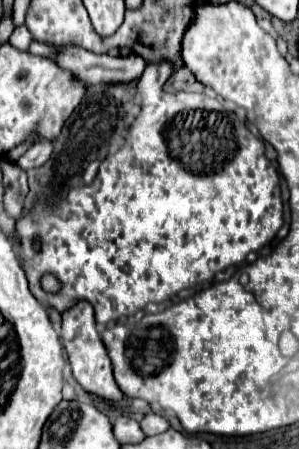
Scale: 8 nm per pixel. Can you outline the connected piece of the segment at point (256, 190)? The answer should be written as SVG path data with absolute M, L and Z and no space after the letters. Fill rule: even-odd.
M160 63L160 65L148 65L142 79L138 81L138 93L142 97L142 111L138 113L138 119L132 123L128 135L126 135L126 143L114 153L108 155L98 169L96 179L90 185L84 187L76 187L68 193L66 201L48 213L48 203L42 201L38 203L26 217L16 221L16 231L22 239L22 247L18 249L18 257L24 265L24 271L28 275L30 281L30 291L36 295L36 299L48 307L56 307L58 311L64 311L66 307L70 307L74 301L78 299L86 299L92 303L94 311L96 311L96 323L98 325L108 325L110 321L116 321L122 315L134 315L138 309L144 309L148 303L162 303L168 297L176 295L182 289L194 287L198 283L204 283L208 279L214 277L214 273L230 267L230 265L238 265L246 259L248 253L262 249L268 241L274 239L274 235L278 233L278 229L282 227L282 201L280 201L280 185L278 185L278 173L272 167L272 163L266 159L264 155L264 145L262 141L252 135L236 117L236 113L226 111L226 107L218 101L218 99L210 99L204 93L166 93L164 91L164 83L168 81L172 73L170 63ZM40 239L42 247L36 249L34 241ZM44 275L54 275L60 281L60 291L56 293L48 293L42 289L40 279Z

